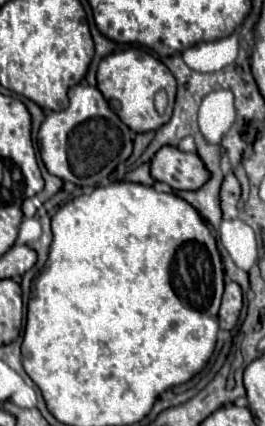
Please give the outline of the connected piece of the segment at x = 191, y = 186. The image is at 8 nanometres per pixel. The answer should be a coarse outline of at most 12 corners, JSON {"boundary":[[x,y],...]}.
{"boundary":[[162,146],[152,158],[156,180],[198,190],[210,172],[198,154]]}

